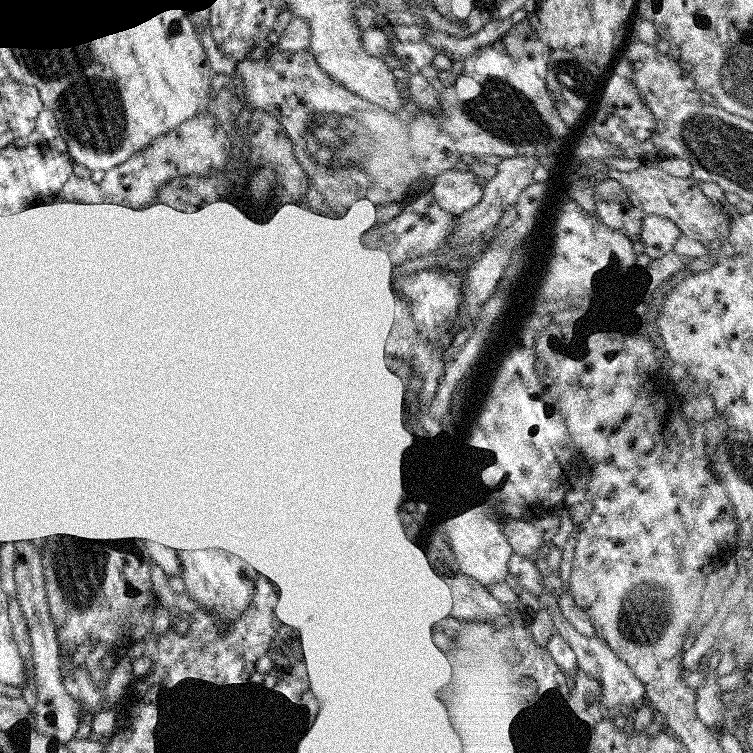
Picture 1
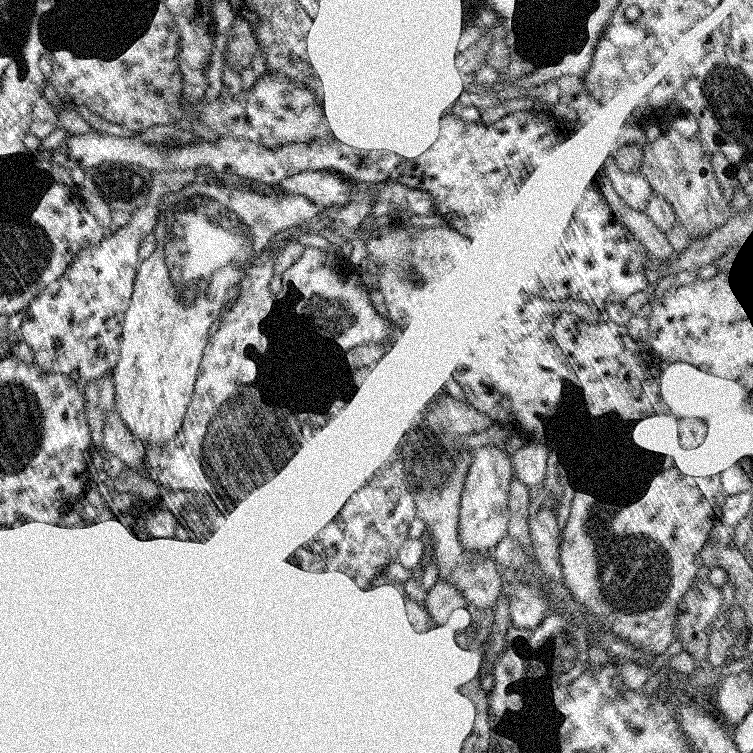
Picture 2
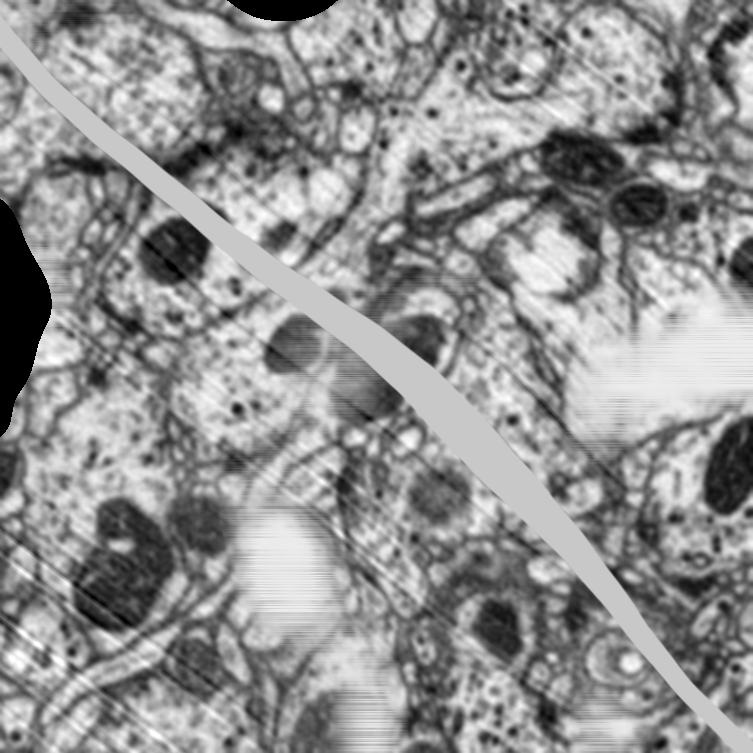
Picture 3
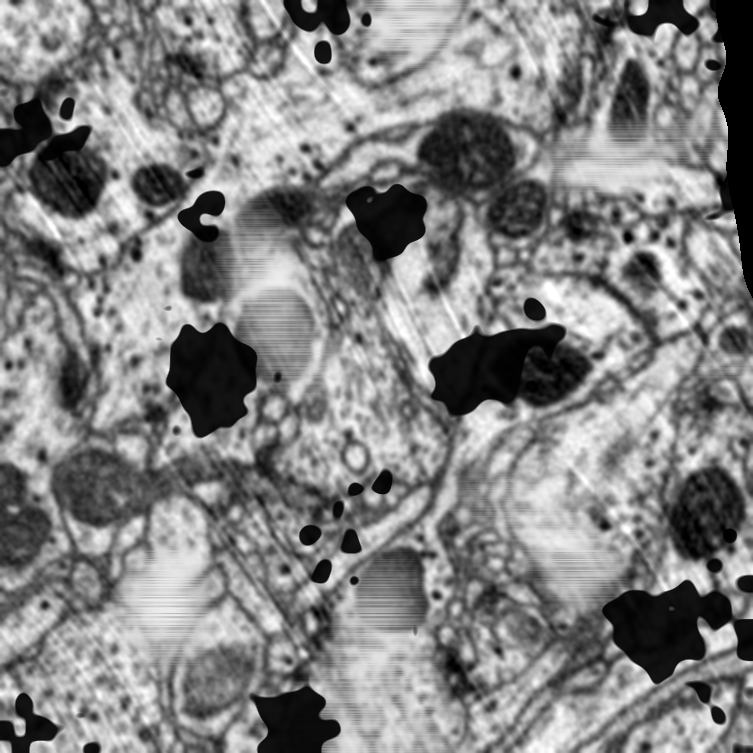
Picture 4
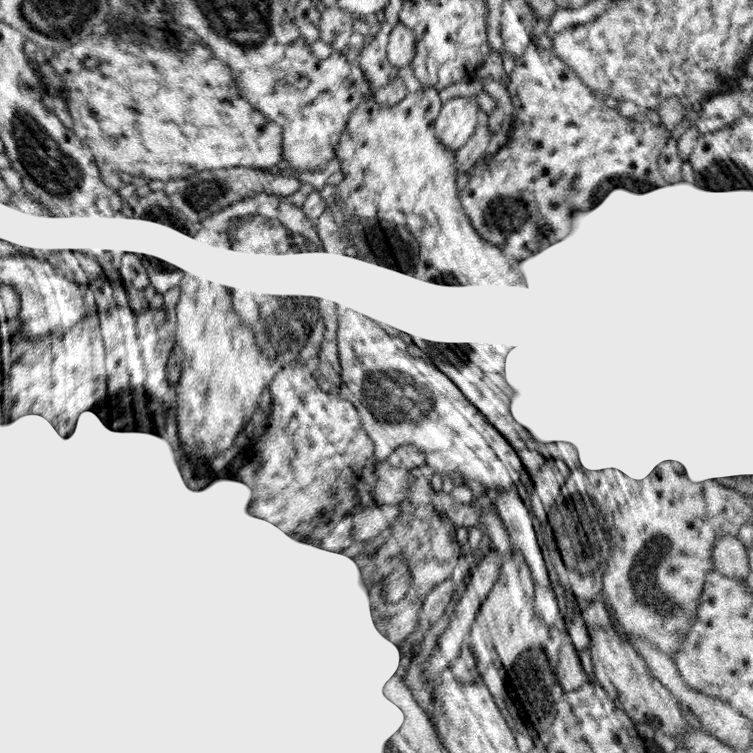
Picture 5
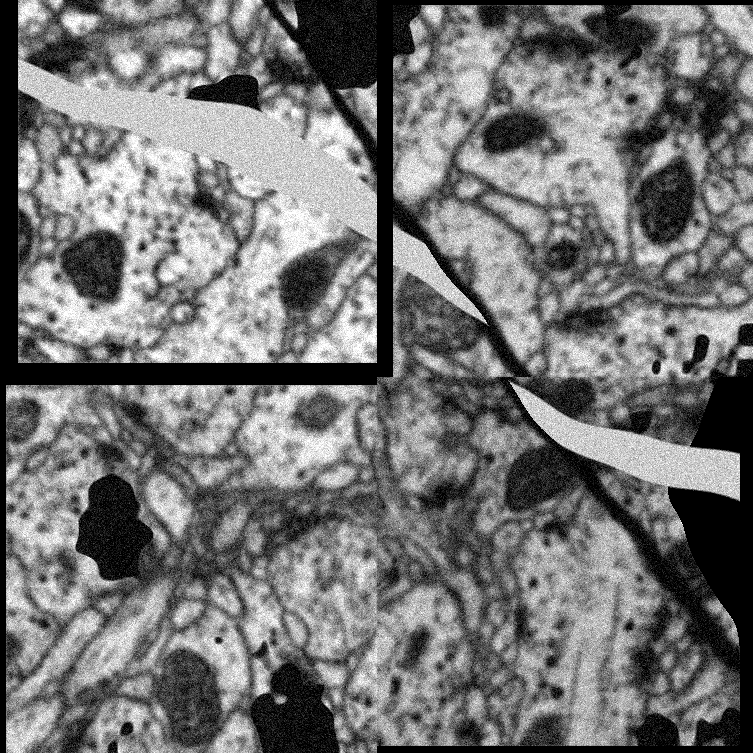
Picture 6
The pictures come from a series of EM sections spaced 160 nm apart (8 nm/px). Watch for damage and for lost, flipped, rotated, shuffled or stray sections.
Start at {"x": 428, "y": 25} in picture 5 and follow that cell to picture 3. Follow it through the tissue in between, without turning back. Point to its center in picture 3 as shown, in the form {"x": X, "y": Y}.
{"x": 359, "y": 42}

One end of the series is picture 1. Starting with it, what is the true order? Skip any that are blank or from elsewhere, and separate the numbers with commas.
1, 2, 3, 4, 5, 6

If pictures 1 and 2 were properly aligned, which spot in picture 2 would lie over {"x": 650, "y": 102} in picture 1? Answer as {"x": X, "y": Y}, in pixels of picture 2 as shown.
{"x": 671, "y": 36}

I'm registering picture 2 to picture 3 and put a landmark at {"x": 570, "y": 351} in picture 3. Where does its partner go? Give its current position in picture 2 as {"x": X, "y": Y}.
{"x": 182, "y": 326}

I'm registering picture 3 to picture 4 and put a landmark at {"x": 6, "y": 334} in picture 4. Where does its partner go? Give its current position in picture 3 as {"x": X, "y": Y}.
{"x": 94, "y": 396}

